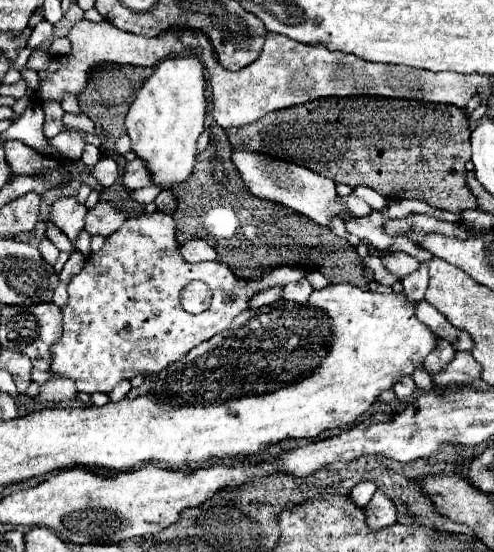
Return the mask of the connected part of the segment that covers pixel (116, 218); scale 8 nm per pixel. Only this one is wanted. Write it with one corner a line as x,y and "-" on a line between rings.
98,202
88,214
86,214
86,224
84,230
94,234
102,234
102,236
110,236
114,234
124,222
128,220
128,216
124,212
118,212
116,208
112,208
108,202

